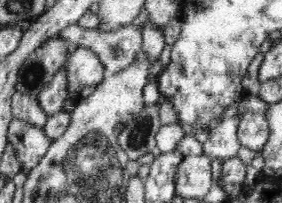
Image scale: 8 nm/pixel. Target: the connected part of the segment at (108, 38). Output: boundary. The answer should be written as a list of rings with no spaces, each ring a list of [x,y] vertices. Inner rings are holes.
[[[74,24],[66,27],[59,37],[68,43],[94,51],[103,63],[106,75],[126,69],[143,45],[141,31],[132,25],[106,32]]]

